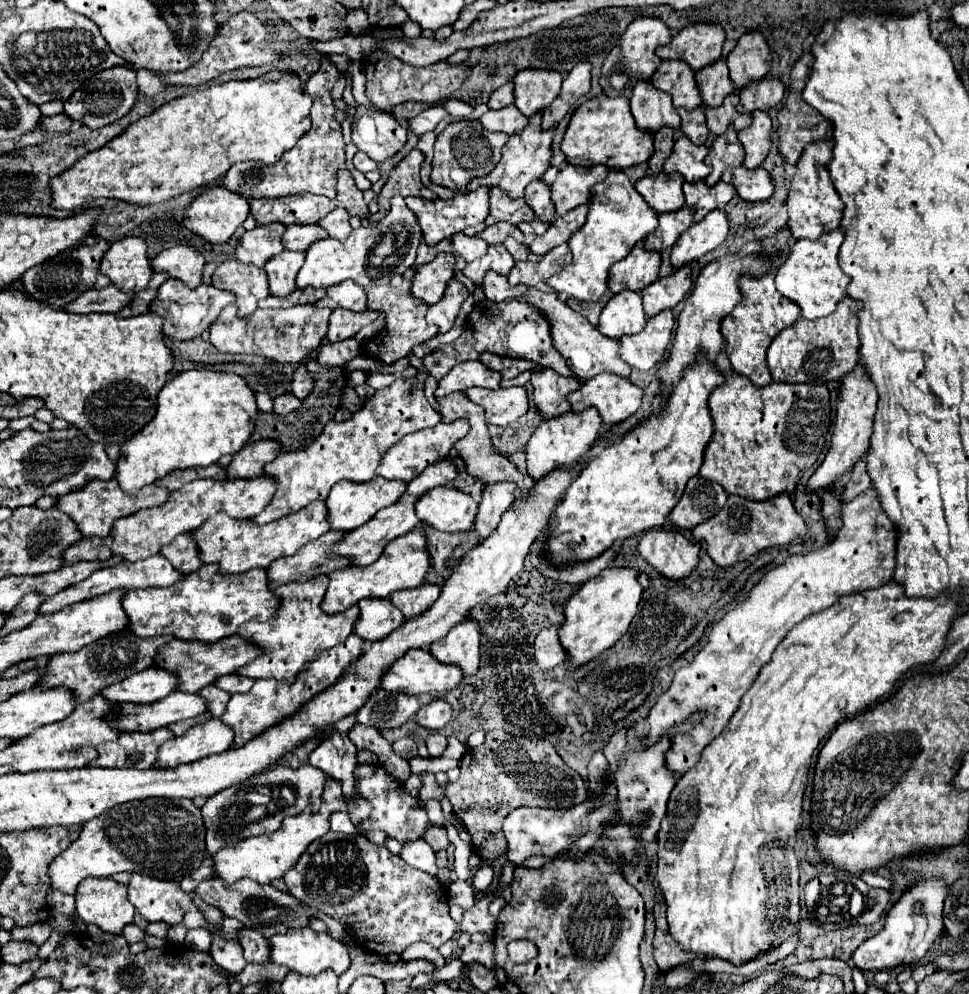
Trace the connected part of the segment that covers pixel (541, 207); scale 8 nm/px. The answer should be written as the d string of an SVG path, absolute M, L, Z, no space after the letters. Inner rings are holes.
M540 179L536 183L530 183L526 187L526 195L524 201L528 203L528 207L536 213L536 217L544 223L554 223L556 221L556 211L552 207L550 201L550 187Z

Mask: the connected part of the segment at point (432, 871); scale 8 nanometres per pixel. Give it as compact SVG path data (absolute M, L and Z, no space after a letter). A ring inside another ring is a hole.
M420 839L420 843L404 843L402 859L408 865L412 865L412 867L416 867L416 869L420 869L432 877L436 877L436 873L438 873L436 853L424 839Z

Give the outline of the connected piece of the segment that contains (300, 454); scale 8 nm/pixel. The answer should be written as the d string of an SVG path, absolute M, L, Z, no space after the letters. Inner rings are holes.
M418 373L410 379L396 379L390 387L376 391L374 397L368 399L350 421L332 421L328 427L324 427L324 433L302 451L294 451L292 455L278 455L272 463L266 463L264 475L274 477L278 485L270 505L252 517L252 521L264 525L288 513L296 513L312 501L324 501L332 485L342 479L352 483L370 481L376 475L380 457L388 447L398 443L408 433L434 427L442 421L442 417L424 397L424 381L426 373Z

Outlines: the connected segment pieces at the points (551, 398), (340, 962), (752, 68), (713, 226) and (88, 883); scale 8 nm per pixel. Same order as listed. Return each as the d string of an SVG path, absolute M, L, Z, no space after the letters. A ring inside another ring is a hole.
M552 369L532 373L530 379L534 387L534 403L538 413L544 419L554 419L570 411L568 395L580 387L580 381L574 377L562 377Z
M312 929L288 931L288 935L274 935L268 943L272 943L272 961L286 965L292 971L300 971L300 975L318 975L324 969L332 969L336 975L342 975L350 967L348 947L326 933L316 933Z
M750 31L740 37L736 47L728 53L726 65L736 93L754 81L760 81L770 71L770 49L766 39L758 31Z
M724 209L708 213L700 223L694 223L686 235L680 235L672 247L672 267L680 269L698 257L714 251L728 235L728 215Z
M84 879L76 891L76 915L106 933L120 935L134 921L136 909L128 903L126 885L112 879Z

